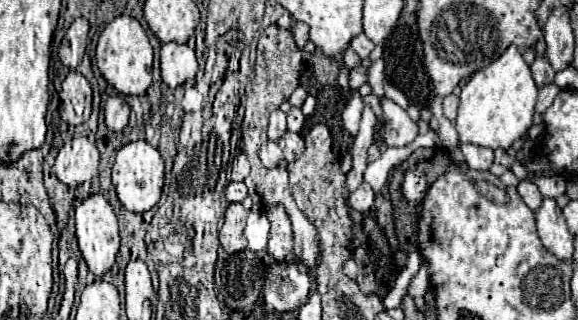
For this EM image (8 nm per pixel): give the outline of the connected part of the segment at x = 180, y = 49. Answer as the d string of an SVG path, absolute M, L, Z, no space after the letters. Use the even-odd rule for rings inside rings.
M187 42L161 44L160 62L162 62L162 66L160 66L162 82L170 88L176 88L176 86L184 84L186 80L192 80L198 72L195 51L188 48ZM180 70L182 70L182 74L180 74Z

